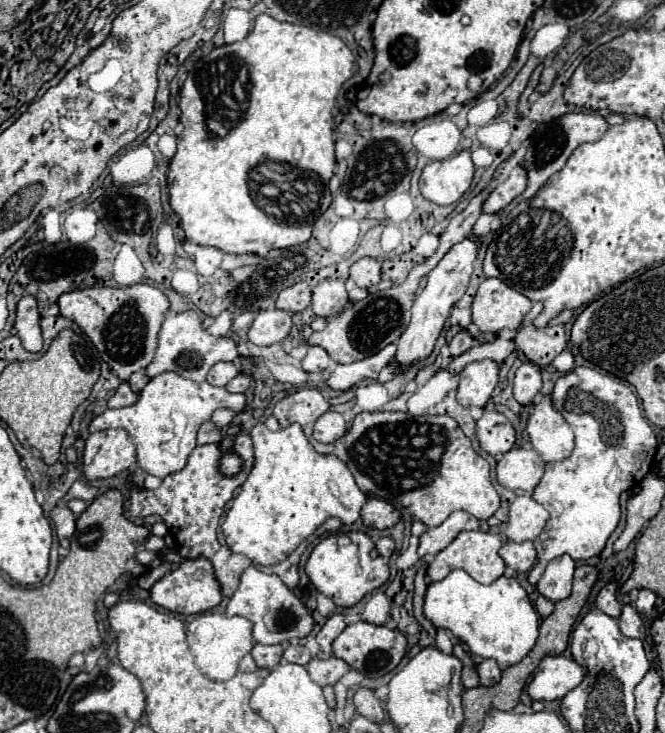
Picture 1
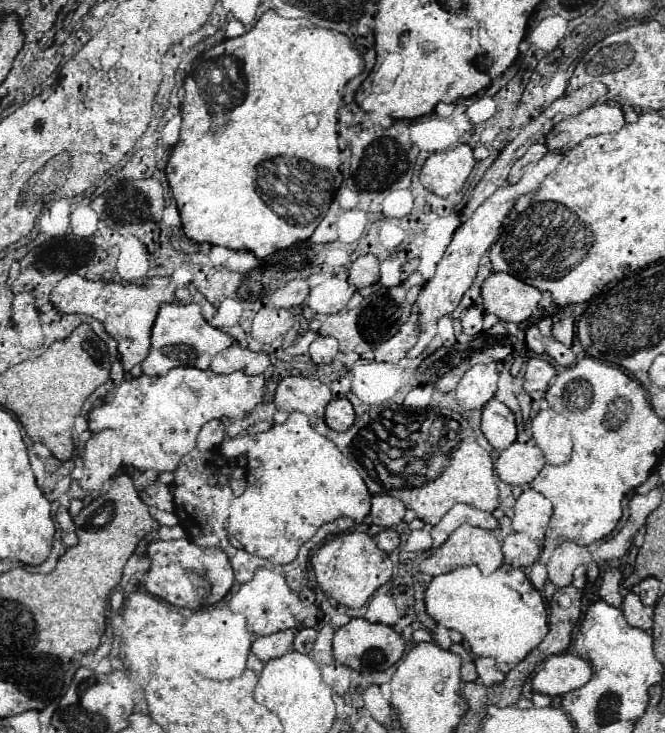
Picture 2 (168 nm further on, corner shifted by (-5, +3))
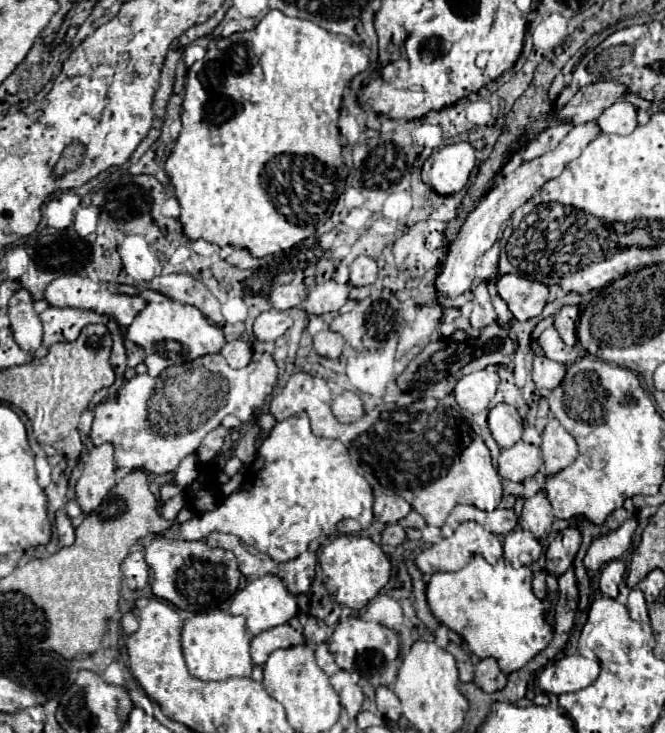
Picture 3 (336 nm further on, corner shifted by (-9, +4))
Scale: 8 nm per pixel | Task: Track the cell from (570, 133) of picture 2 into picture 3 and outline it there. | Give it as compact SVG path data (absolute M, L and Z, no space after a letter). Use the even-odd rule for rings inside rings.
M619 100L615 104L611 104L609 108L605 108L601 112L601 116L595 120L601 128L601 132L605 134L631 134L637 126L637 110L633 104Z

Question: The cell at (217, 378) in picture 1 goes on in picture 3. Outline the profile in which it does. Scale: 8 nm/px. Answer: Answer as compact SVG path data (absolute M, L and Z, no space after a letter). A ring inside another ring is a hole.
M237 338L225 344L225 348L221 350L221 356L227 360L231 368L245 368L251 362L251 348L245 340Z

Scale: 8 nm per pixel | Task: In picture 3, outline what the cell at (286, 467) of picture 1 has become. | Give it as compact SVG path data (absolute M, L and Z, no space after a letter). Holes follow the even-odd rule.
M295 414L277 422L269 436L261 442L251 466L253 474L249 476L249 486L243 486L241 490L227 496L213 512L205 512L203 516L195 516L193 520L181 524L179 538L203 540L209 532L227 532L241 538L247 546L253 546L257 552L271 556L275 562L287 562L303 554L309 542L321 534L335 534L335 524L345 518L355 518L363 528L369 528L373 520L373 492L369 482L351 466L345 444L339 440L315 436L311 432L307 414Z

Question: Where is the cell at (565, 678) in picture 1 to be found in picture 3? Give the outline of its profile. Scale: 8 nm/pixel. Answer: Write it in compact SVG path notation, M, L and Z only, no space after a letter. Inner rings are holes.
M563 656L551 660L537 676L541 690L551 694L567 694L577 692L589 684L593 684L599 676L599 662L575 656Z

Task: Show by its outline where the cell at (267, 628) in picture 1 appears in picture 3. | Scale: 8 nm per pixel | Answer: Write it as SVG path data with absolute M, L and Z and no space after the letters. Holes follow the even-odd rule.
M263 576L259 580L249 582L243 590L239 590L233 596L229 612L245 616L247 618L247 632L251 636L257 636L259 632L271 630L271 628L281 626L287 620L295 618L299 614L299 602L297 602L295 594L287 592L287 588L285 588L285 584L283 584L283 580L279 576Z

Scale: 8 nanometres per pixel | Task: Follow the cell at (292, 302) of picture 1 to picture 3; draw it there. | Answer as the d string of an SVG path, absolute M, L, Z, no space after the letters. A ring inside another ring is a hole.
M283 284L275 286L271 292L271 306L277 310L291 310L299 308L307 296L305 284Z

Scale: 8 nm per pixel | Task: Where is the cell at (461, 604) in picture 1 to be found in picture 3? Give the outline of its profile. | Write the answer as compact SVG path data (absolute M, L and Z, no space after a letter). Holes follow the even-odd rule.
M475 556L459 572L435 572L427 584L433 616L457 632L479 658L495 658L503 674L511 674L539 654L553 638L549 598L539 600L531 590L531 568L513 568L501 558L495 566Z

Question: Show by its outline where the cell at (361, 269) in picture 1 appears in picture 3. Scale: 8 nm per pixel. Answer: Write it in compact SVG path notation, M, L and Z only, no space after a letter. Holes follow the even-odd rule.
M359 256L355 258L355 262L351 264L351 276L349 276L349 284L351 286L369 286L375 284L377 280L377 262L369 256Z

